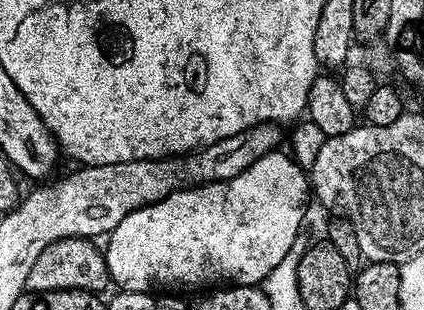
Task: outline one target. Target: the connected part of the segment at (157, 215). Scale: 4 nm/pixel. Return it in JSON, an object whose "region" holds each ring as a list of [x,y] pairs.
{"region":[[[280,149],[271,151],[267,156],[255,160],[255,164],[251,164],[251,168],[239,172],[239,176],[226,182],[216,181],[208,182],[205,186],[188,186],[185,190],[177,190],[163,200],[152,202],[149,206],[141,206],[137,210],[132,210],[127,216],[123,216],[123,220],[119,220],[119,224],[107,236],[106,242],[109,243],[104,243],[103,246],[105,263],[109,269],[112,285],[117,286],[118,291],[130,290],[140,294],[150,292],[205,292],[210,288],[228,288],[230,286],[260,287],[264,283],[265,277],[275,268],[279,268],[279,264],[285,257],[294,253],[295,247],[293,245],[297,242],[297,233],[300,232],[301,221],[305,218],[305,201],[310,201],[311,198],[311,183],[306,171],[288,153],[285,153],[286,155],[281,153]]]}

